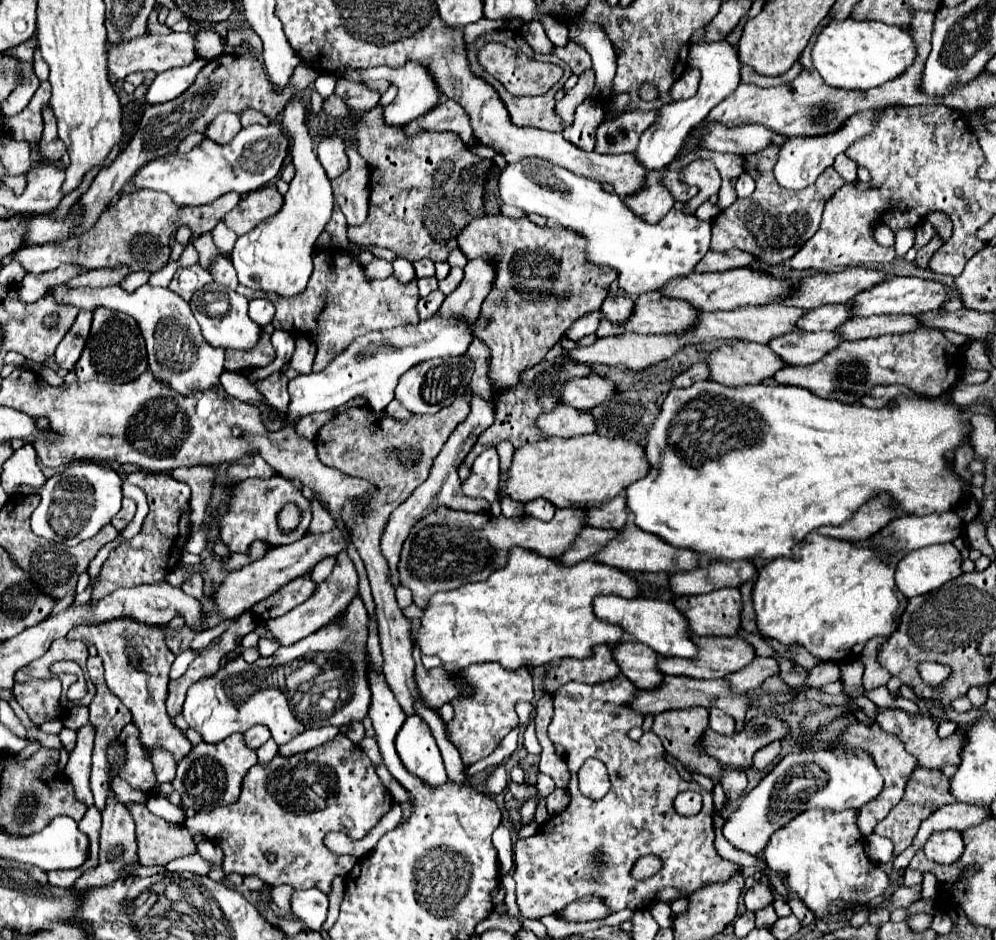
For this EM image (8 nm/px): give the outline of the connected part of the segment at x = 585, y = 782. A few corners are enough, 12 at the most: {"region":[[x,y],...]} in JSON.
{"region":[[587,760],[579,770],[579,790],[599,800],[609,792],[605,764]]}

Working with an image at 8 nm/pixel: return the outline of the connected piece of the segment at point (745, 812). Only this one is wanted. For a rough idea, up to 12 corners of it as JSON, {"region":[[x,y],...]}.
{"region":[[859,748],[793,752],[741,800],[723,836],[751,856],[807,808],[883,790]]}

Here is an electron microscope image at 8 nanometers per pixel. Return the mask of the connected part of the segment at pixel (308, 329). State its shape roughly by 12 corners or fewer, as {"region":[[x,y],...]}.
{"region":[[317,250],[273,326],[317,344],[321,372],[351,340],[419,322],[417,280],[365,280],[347,250]]}

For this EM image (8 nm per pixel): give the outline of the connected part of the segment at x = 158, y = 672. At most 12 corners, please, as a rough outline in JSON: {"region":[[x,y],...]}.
{"region":[[119,618],[67,640],[97,646],[107,686],[147,748],[191,742],[165,710],[175,656],[163,632]]}

